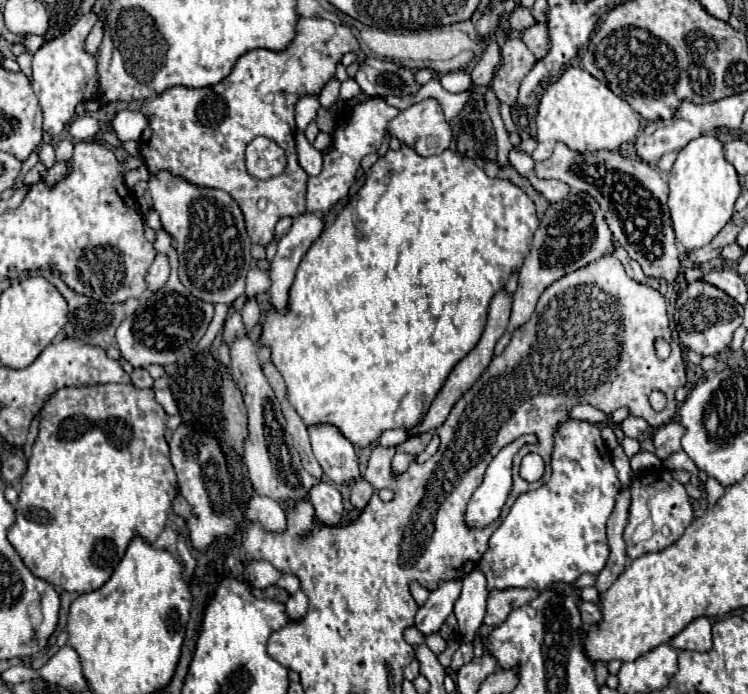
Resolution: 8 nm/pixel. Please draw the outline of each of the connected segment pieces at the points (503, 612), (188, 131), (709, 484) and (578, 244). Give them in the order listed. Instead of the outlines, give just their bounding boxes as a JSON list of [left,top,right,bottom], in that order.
[[484,587,536,627],[140,17,360,245],[705,478,725,506],[494,193,614,356]]

